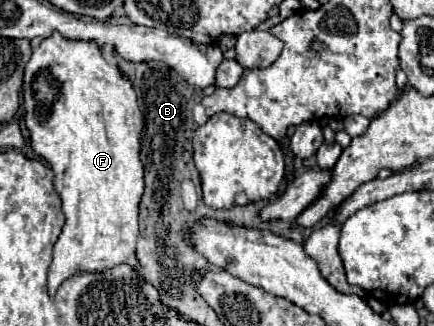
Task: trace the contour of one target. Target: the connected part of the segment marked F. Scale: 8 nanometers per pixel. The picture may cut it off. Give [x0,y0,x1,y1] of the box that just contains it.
[23,31,143,295]

